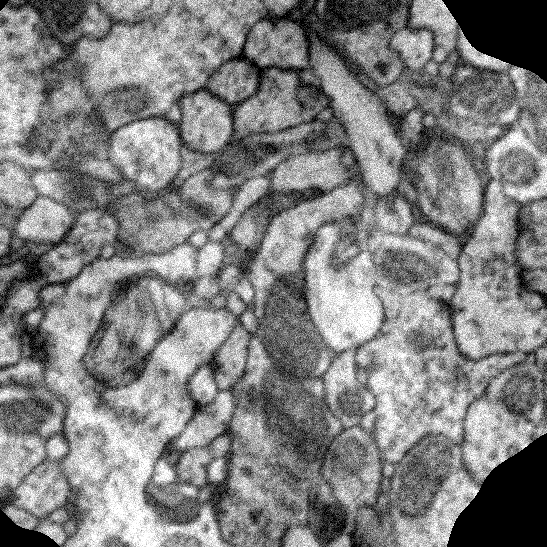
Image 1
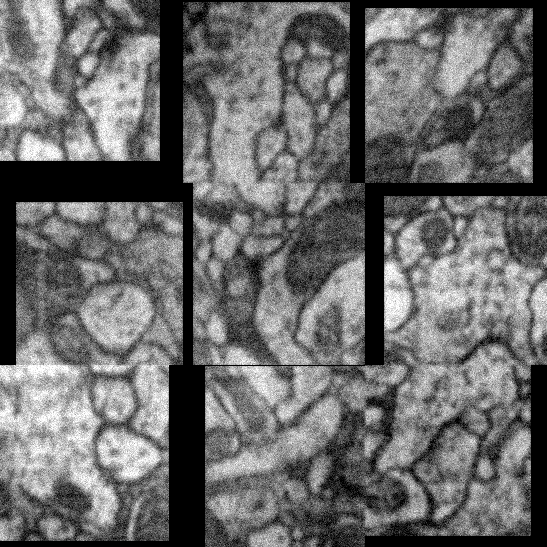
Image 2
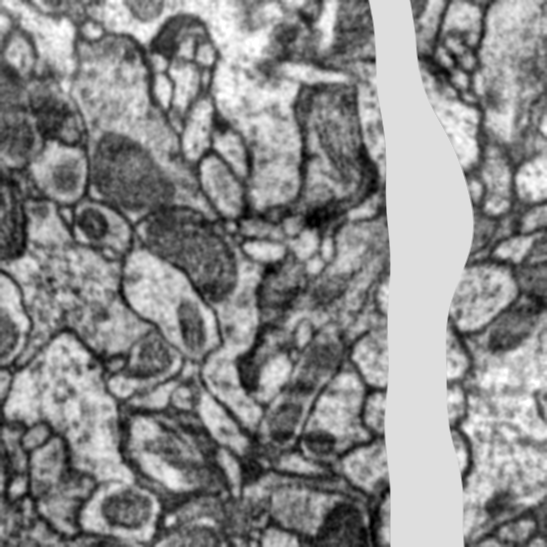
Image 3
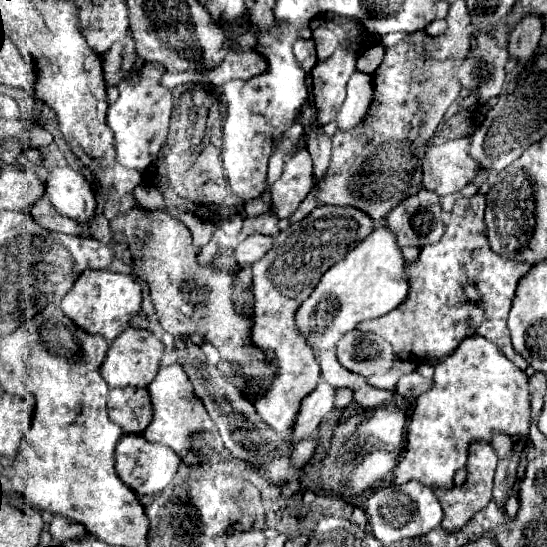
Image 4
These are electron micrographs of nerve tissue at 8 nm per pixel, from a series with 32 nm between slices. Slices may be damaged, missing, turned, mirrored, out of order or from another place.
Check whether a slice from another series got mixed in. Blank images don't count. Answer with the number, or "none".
none

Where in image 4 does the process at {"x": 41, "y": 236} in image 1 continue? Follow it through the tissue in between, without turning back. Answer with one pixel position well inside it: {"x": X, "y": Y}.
{"x": 68, "y": 190}

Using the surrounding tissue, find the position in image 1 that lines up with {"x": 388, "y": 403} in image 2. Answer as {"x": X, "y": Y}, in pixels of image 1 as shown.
{"x": 461, "y": 241}

